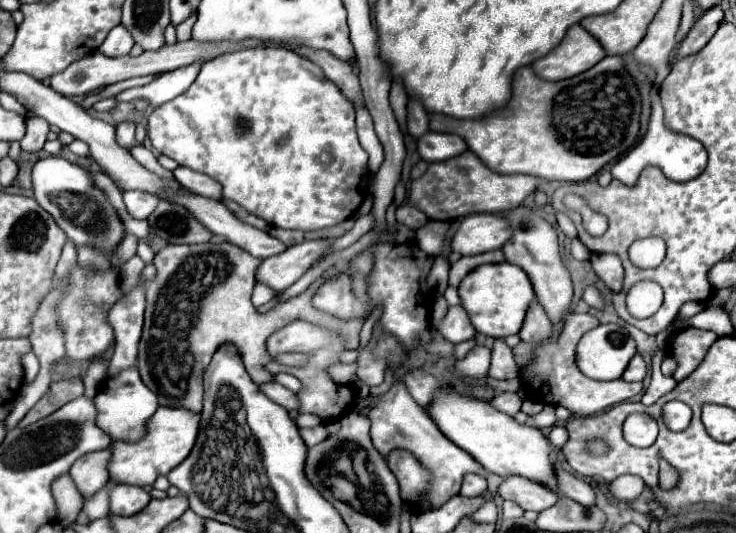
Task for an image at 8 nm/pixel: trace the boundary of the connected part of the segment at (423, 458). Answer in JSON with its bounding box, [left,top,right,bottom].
[354,381,486,507]

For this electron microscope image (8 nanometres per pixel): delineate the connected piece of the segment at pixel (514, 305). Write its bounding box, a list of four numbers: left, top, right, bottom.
[458,263,536,339]

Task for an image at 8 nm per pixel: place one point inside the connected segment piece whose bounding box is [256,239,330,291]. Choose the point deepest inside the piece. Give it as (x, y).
(279, 272)

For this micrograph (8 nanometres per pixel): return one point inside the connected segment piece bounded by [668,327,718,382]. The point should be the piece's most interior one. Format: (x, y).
(689, 346)

